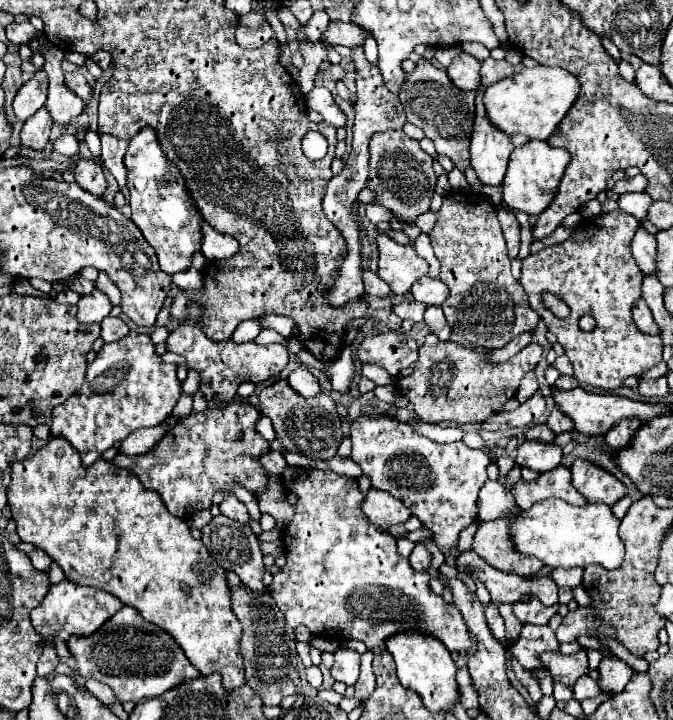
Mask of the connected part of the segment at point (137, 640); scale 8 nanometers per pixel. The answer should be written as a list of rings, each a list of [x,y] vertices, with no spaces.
[[[125,605],[123,609],[119,609],[119,613],[115,613],[115,617],[111,617],[111,621],[105,621],[101,625],[99,631],[91,633],[91,637],[69,637],[67,647],[71,651],[71,655],[77,661],[77,673],[83,679],[95,679],[101,681],[105,685],[109,685],[115,693],[115,699],[119,703],[125,701],[133,701],[137,703],[141,697],[155,697],[165,693],[167,689],[183,683],[185,679],[193,679],[199,677],[199,671],[187,661],[185,653],[181,651],[181,647],[175,643],[175,639],[165,633],[163,629],[159,629],[153,623],[147,623],[133,607]]]

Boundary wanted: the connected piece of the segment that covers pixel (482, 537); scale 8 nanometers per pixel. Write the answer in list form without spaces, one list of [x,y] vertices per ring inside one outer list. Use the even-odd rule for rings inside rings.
[[[507,515],[479,523],[473,539],[473,551],[483,557],[491,567],[503,573],[525,577],[535,575],[543,567],[543,563],[533,557],[523,557],[523,553],[515,553],[515,545],[511,545],[511,535],[507,533],[513,519],[515,515]]]

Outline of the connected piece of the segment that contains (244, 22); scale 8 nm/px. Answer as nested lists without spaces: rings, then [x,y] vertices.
[[[251,11],[241,17],[241,23],[237,27],[237,43],[243,49],[259,49],[271,37],[273,37],[273,29],[263,13]]]

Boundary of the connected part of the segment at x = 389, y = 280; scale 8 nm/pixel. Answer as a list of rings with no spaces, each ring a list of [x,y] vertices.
[[[387,235],[377,237],[379,247],[379,269],[377,275],[391,287],[395,295],[403,295],[411,285],[423,277],[429,269],[427,261],[421,259],[413,245],[399,245]]]

